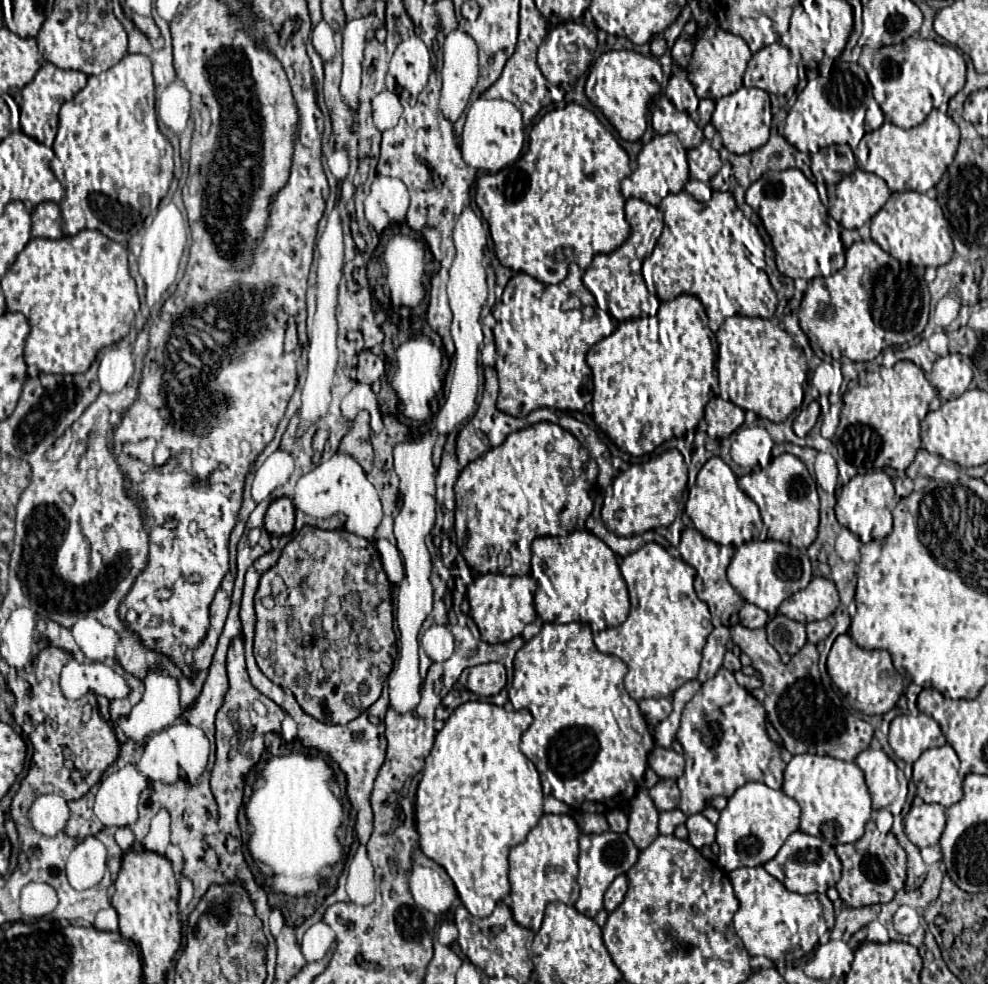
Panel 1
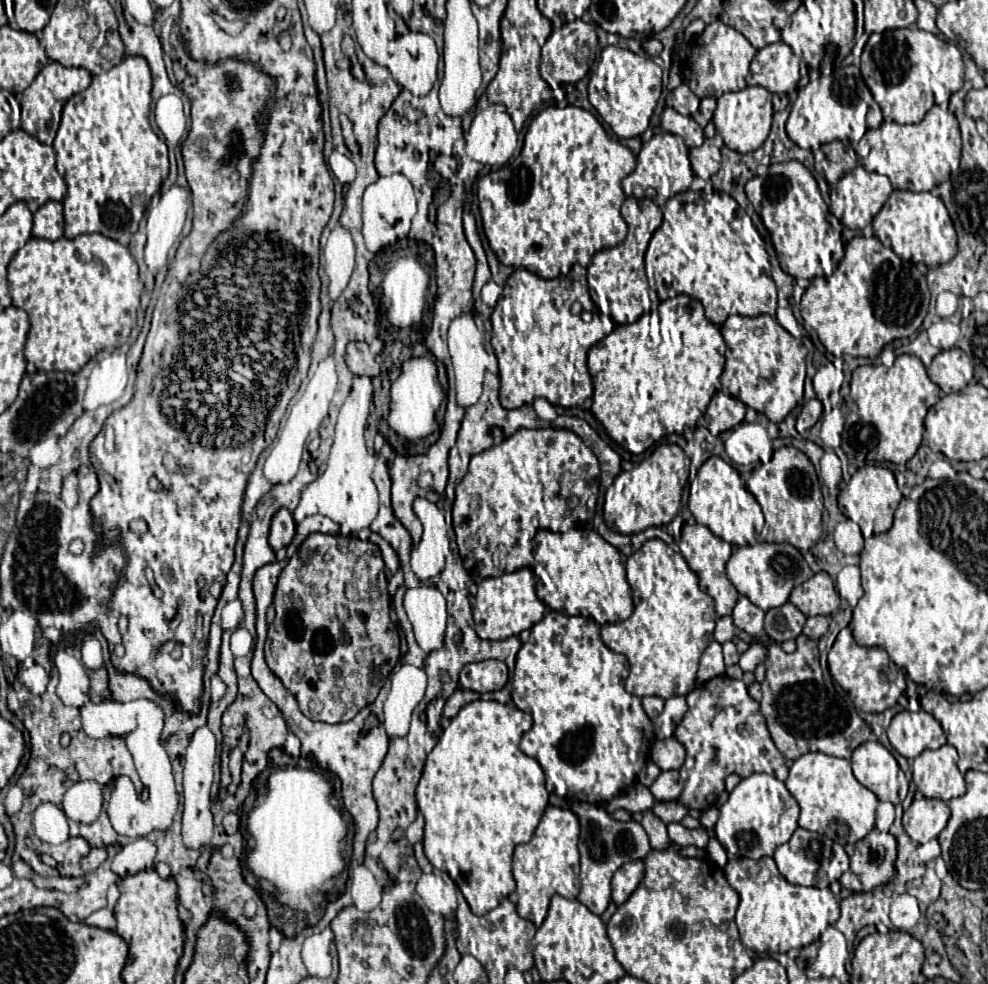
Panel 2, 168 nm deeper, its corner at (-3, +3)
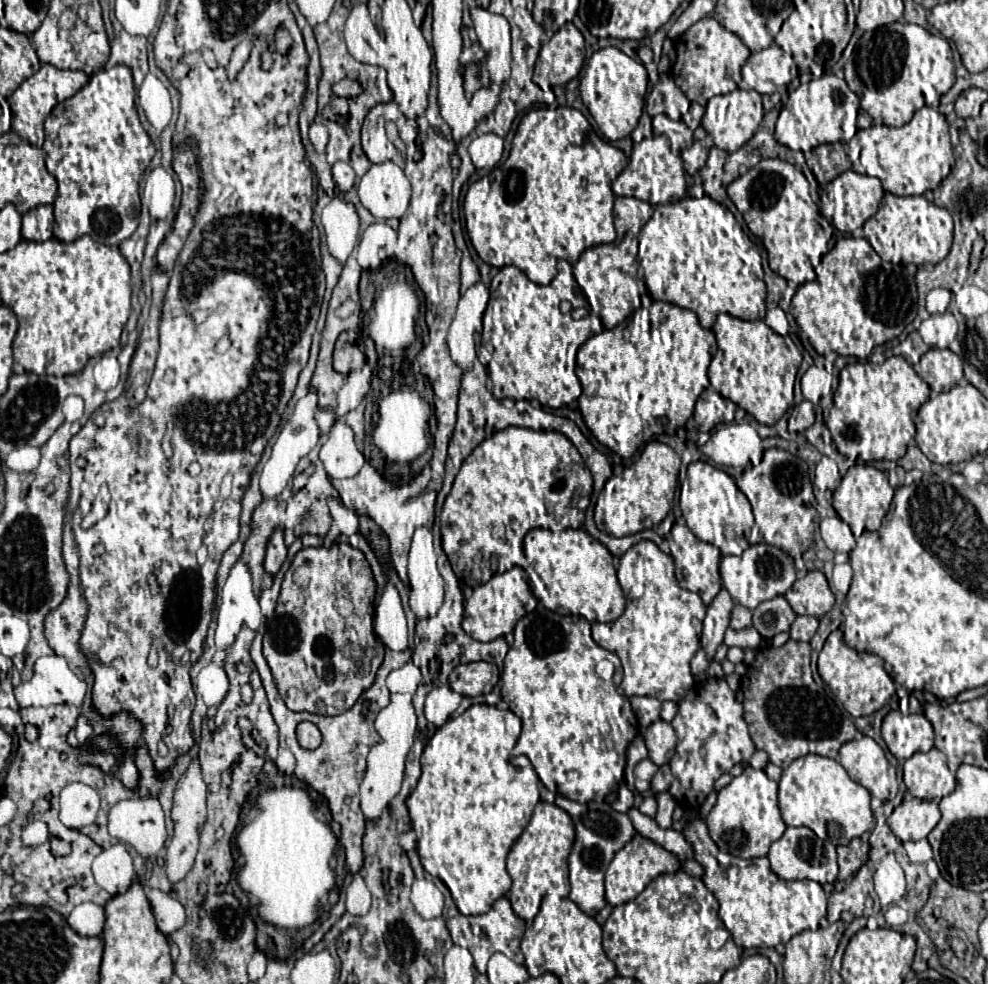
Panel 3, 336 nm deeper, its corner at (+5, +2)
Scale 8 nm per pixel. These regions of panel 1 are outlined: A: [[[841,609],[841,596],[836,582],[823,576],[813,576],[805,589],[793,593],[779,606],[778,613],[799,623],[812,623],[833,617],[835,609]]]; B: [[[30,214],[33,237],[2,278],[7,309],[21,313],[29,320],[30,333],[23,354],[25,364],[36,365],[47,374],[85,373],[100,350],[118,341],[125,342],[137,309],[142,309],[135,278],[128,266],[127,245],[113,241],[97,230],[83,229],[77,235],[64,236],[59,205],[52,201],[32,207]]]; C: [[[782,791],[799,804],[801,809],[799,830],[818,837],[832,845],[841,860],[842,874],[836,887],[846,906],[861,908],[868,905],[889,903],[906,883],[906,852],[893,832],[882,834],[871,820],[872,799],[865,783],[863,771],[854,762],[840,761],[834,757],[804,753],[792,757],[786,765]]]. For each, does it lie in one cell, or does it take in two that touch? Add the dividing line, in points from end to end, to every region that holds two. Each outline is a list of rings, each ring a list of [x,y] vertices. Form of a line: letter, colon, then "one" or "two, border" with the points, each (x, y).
A: one
B: two, border (63, 237), (56, 239), (32, 238)
C: two, border (870, 820), (865, 824), (864, 832), (858, 839), (854, 842), (839, 843), (834, 848)

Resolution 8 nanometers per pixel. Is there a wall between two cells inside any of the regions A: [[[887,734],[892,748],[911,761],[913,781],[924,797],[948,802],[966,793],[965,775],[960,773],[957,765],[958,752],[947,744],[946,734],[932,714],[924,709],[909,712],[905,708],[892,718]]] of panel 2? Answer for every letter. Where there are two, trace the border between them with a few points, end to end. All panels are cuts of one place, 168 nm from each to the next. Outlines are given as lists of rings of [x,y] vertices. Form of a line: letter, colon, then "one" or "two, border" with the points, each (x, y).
A: two, border (946, 744), (934, 749), (926, 748), (911, 761)

